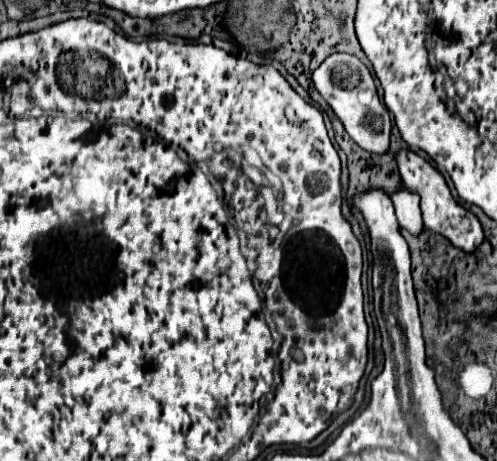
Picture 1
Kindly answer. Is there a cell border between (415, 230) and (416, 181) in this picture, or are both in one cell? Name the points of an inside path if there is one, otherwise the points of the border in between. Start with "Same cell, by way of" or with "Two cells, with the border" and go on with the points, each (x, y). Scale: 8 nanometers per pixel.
Two cells, with the border (405, 187), (412, 194), (417, 194), (417, 197), (420, 197), (420, 208), (422, 209), (422, 216), (425, 229)

